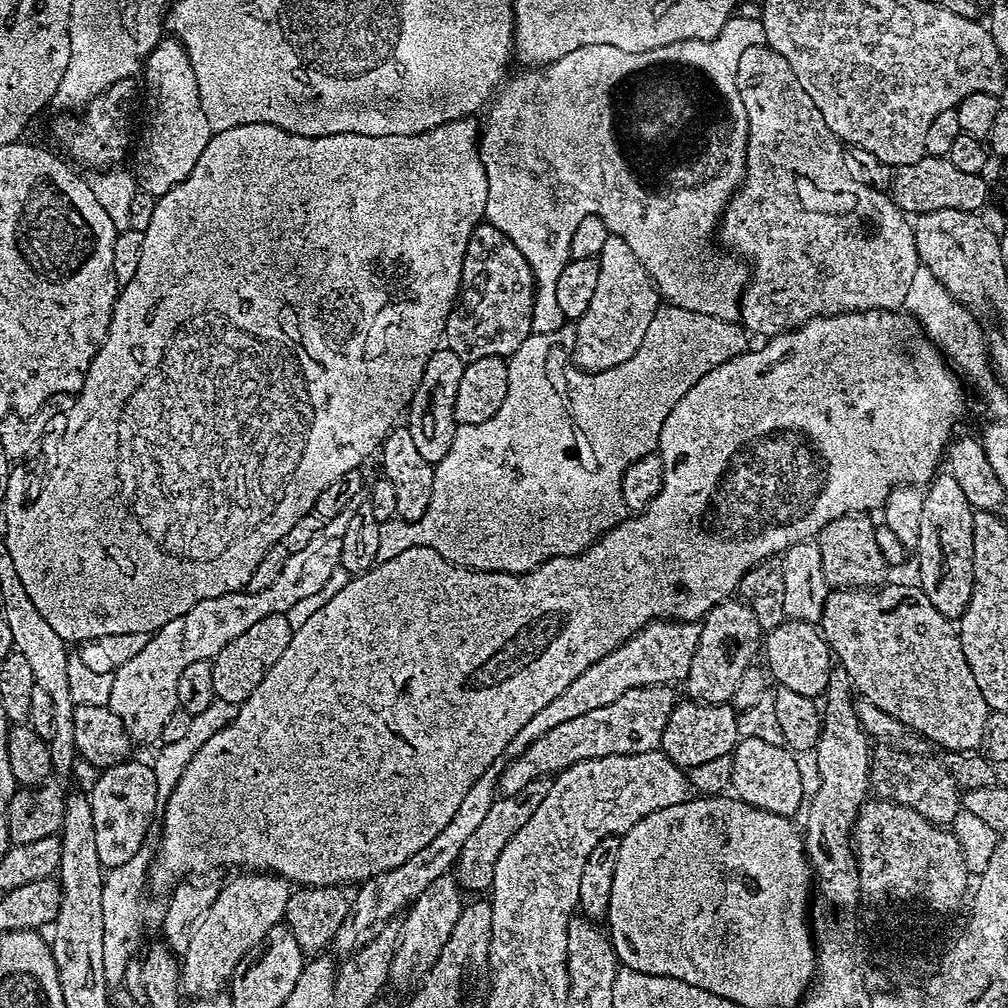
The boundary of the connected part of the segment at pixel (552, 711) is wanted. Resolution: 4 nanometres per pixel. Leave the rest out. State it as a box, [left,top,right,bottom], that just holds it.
[504,620,700,761]

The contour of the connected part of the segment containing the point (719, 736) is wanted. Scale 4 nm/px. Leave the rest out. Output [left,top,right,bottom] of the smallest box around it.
[659,703,742,770]

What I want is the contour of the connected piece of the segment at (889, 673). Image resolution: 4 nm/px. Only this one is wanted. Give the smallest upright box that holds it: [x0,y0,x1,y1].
[818,583,989,754]

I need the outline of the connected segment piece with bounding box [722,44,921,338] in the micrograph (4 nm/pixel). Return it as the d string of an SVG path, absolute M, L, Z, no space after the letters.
M767 44L750 46L750 50L745 50L742 58L738 58L736 85L738 94L742 98L742 106L746 106L748 163L744 169L744 183L728 199L728 205L724 208L722 236L724 232L725 242L730 247L737 248L737 250L732 250L739 253L745 261L752 260L748 282L744 286L743 296L740 297L739 323L749 333L757 332L758 335L764 336L760 338L771 338L780 336L783 332L791 332L816 316L835 316L837 312L903 309L906 294L909 293L910 282L913 281L914 274L921 265L920 255L916 249L916 230L913 221L892 201L892 197L887 191L872 191L871 188L854 182L849 171L846 170L845 145L830 130L830 126L826 126L826 118L822 118L822 114L818 110L818 106L814 106L810 94L806 94L806 90L802 90L802 82L798 82L798 78L794 78L794 70L790 70L790 62L786 62L786 58L782 58L782 54L778 54Z

